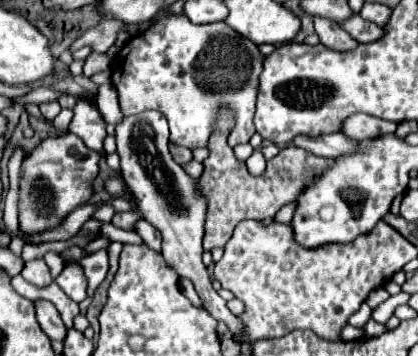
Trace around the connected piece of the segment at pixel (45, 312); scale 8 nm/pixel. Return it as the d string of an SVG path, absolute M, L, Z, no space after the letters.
M35 300L35 314L41 330L51 338L51 340L63 340L65 338L65 324L61 322L61 316L57 308L49 300Z

